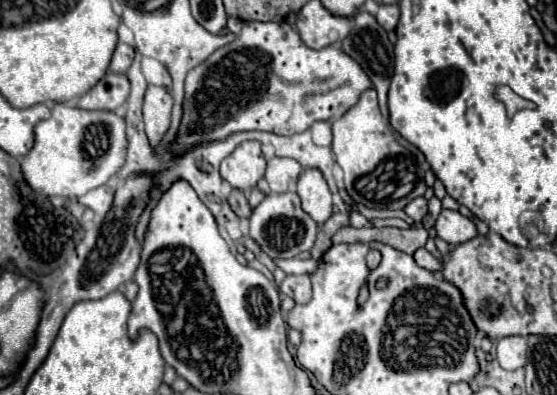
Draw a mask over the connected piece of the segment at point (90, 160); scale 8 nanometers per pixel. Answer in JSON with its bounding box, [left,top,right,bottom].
[21,103,127,197]

